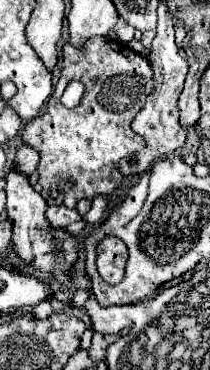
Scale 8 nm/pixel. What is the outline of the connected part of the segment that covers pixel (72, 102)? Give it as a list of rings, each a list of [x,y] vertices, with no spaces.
[[[72,80],[66,86],[61,102],[68,108],[74,108],[80,103],[84,89],[84,85],[81,82]]]

